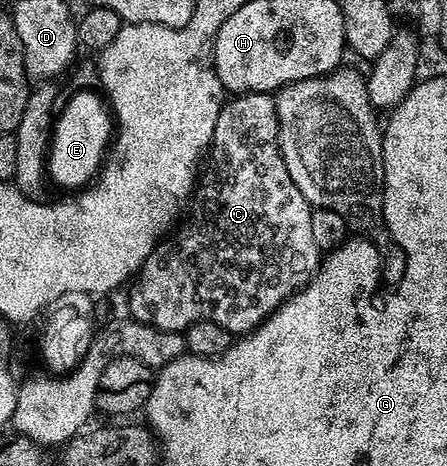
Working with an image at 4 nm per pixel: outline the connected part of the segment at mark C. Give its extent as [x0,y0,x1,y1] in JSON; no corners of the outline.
[128,94,320,337]

